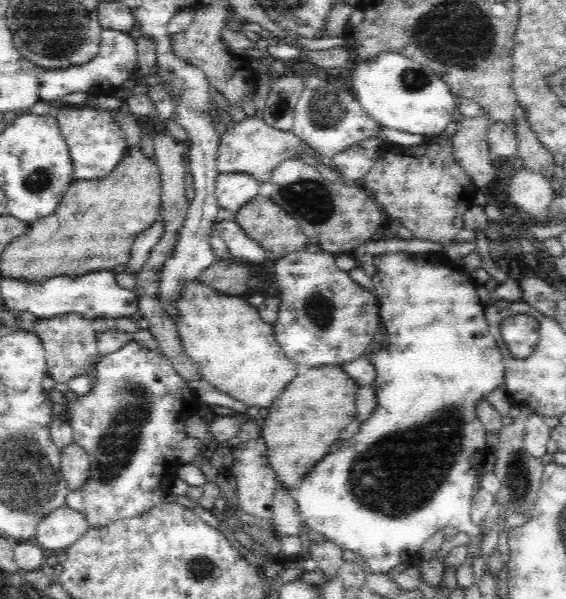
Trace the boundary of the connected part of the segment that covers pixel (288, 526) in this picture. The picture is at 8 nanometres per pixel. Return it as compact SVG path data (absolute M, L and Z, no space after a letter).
M279 483L273 500L272 524L275 533L280 537L302 536L304 530L295 498L291 497L291 490L285 489Z

